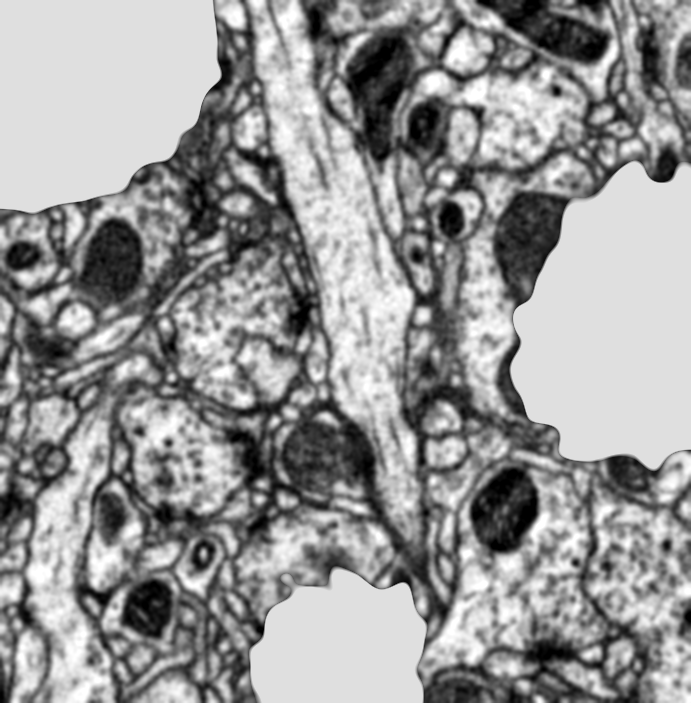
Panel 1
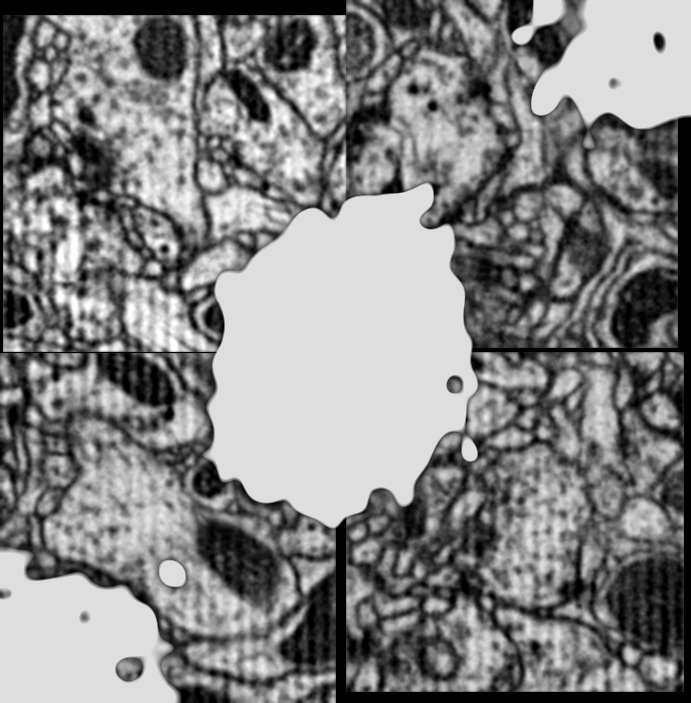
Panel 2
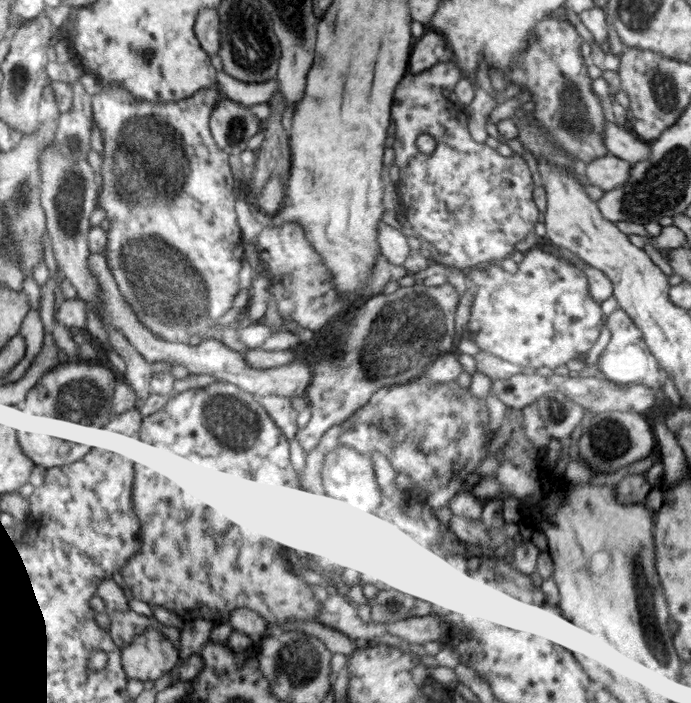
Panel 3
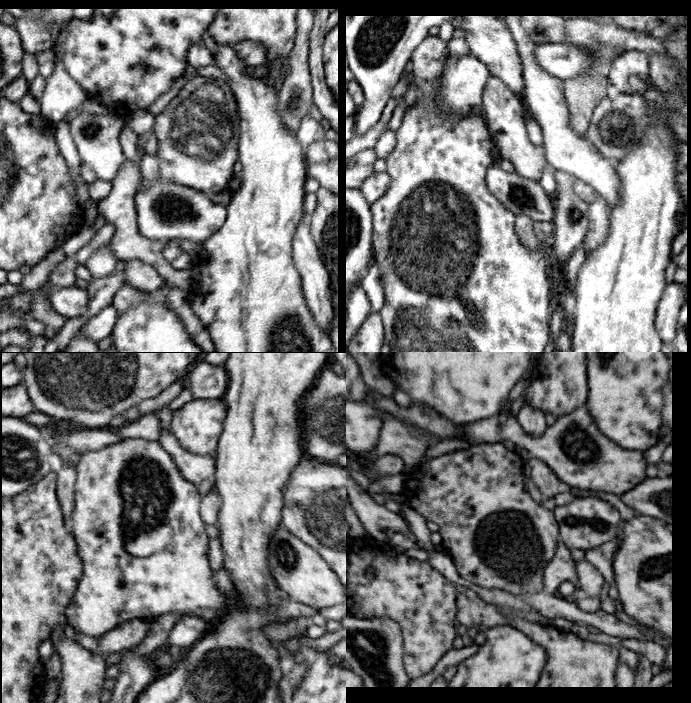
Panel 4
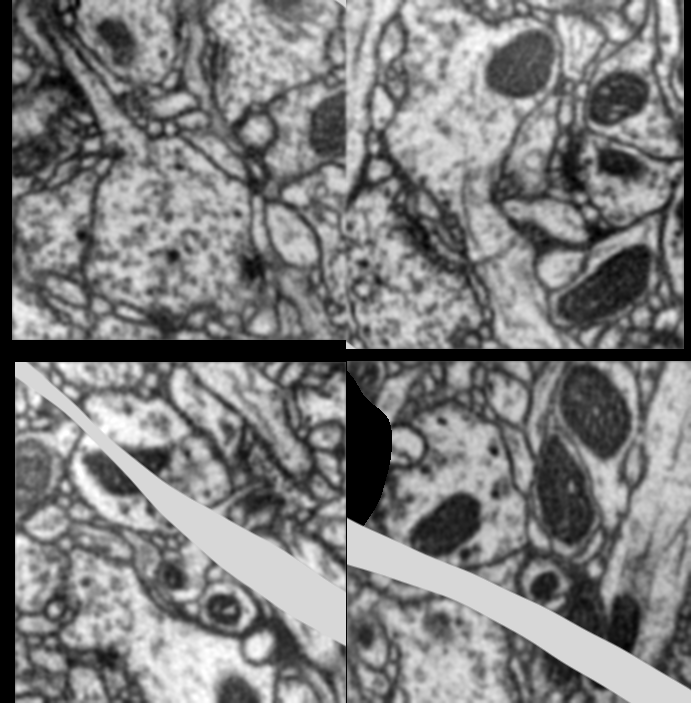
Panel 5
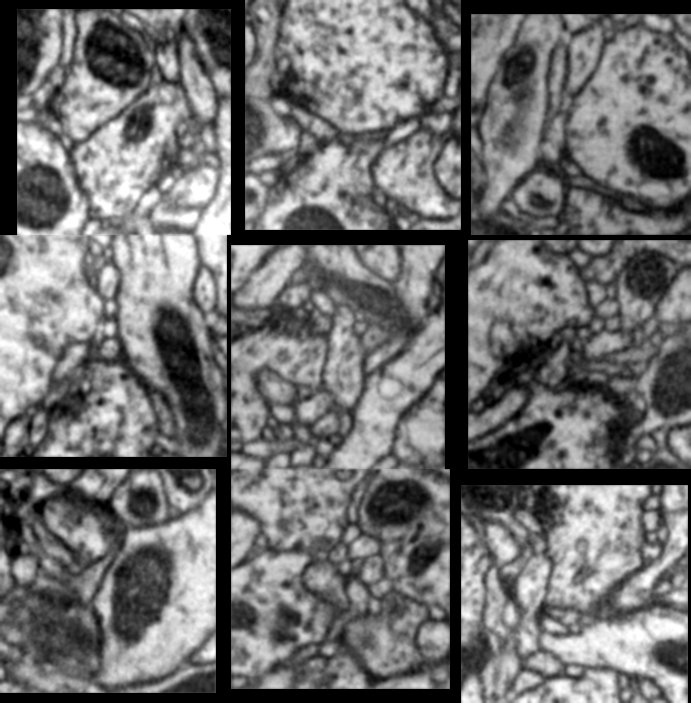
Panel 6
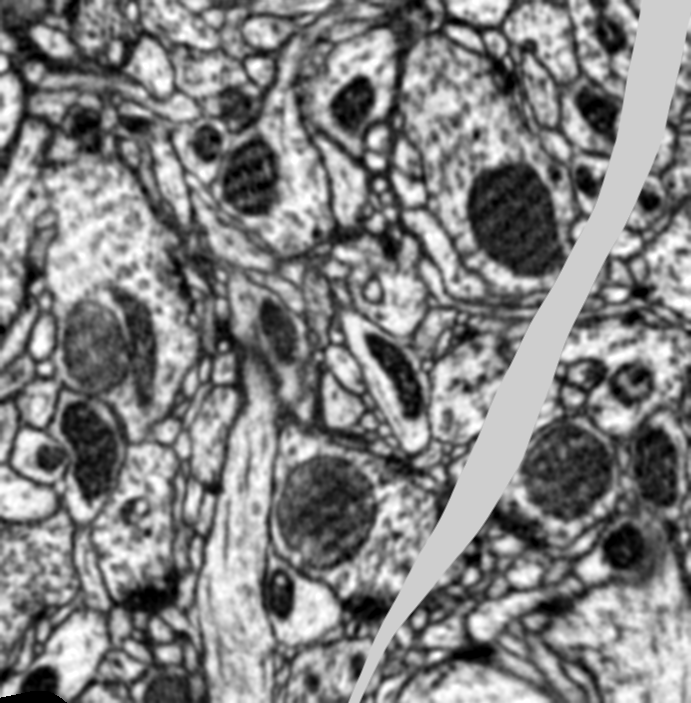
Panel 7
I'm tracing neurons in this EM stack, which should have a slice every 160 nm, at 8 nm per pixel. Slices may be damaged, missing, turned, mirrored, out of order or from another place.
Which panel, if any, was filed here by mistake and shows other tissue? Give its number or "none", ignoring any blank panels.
none

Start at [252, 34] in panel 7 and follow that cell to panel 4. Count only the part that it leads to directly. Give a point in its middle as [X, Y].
[629, 73]

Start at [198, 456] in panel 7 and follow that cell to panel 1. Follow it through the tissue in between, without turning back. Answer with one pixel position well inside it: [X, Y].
[445, 453]

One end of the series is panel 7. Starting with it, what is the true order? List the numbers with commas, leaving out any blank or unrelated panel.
7, 4, 1, 3, 5, 6, 2

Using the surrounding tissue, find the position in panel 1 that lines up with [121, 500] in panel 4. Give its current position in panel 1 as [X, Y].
[529, 526]

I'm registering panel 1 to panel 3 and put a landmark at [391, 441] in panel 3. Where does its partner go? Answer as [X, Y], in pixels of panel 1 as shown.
[355, 562]

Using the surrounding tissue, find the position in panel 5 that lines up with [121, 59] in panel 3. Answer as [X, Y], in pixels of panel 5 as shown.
[443, 515]

